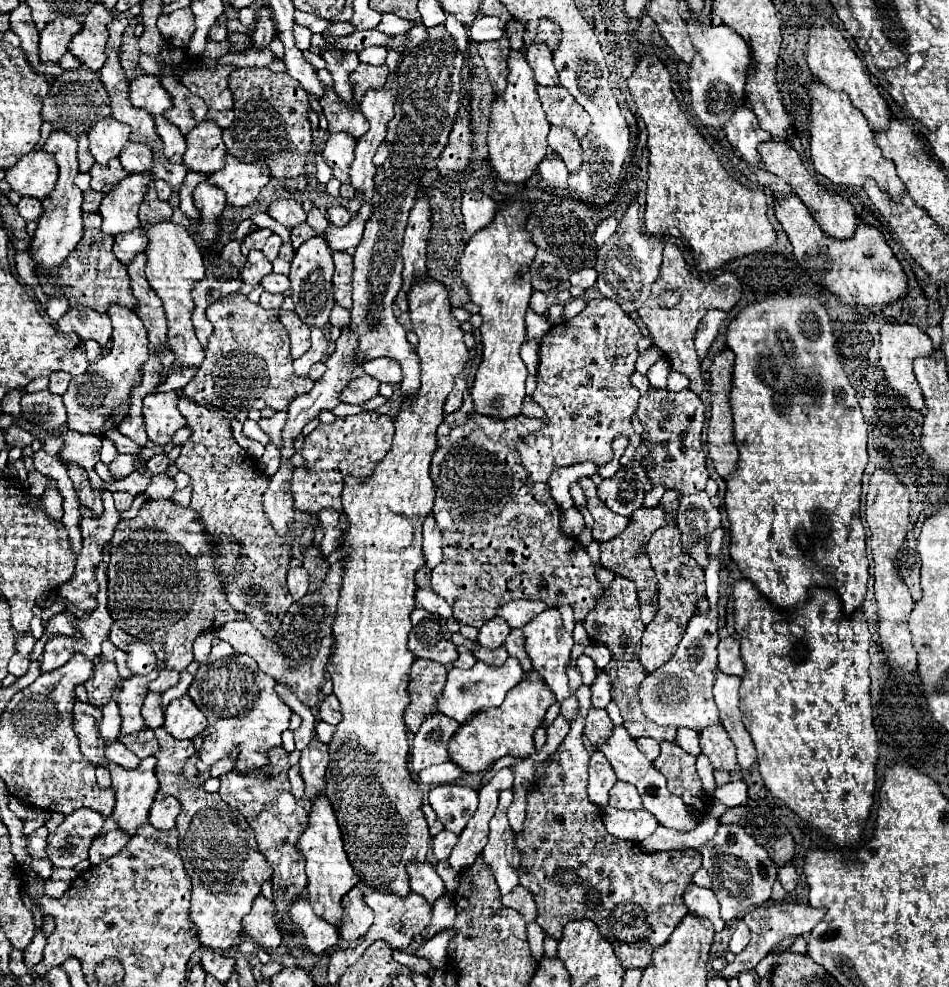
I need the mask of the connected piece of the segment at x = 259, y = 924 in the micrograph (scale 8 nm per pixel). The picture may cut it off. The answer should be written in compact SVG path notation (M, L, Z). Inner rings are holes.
M257 895L251 911L243 917L245 935L253 937L259 947L265 947L265 949L279 947L281 933L273 917L275 917L273 901L265 899L263 895Z

